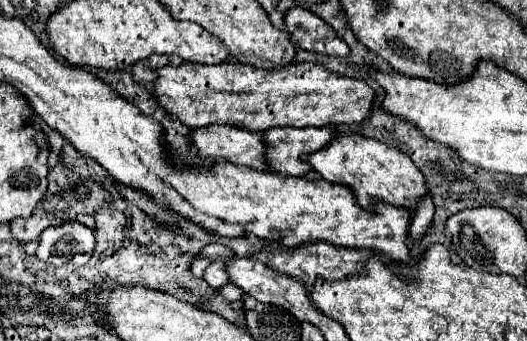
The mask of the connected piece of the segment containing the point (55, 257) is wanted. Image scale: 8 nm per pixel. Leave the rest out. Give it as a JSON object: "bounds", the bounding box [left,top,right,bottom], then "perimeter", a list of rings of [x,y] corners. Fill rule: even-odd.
{"bounds":[37,221,97,265],"perimeter":[[[79,221],[47,227],[39,237],[37,257],[51,265],[65,265],[77,253],[91,253],[97,245],[93,229]]]}

